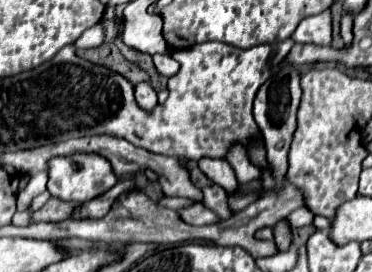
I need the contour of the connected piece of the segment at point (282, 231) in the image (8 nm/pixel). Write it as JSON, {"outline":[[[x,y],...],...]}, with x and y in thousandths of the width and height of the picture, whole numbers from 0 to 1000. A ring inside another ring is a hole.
{"outline":[[[766,805],[739,827],[739,893],[745,893],[750,923],[777,915],[777,901],[782,901],[782,835],[772,827]]]}

